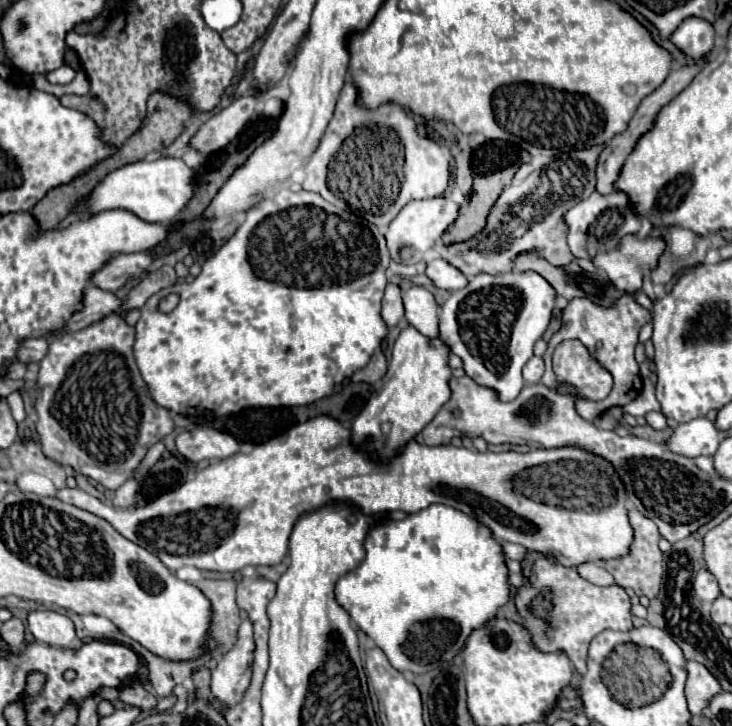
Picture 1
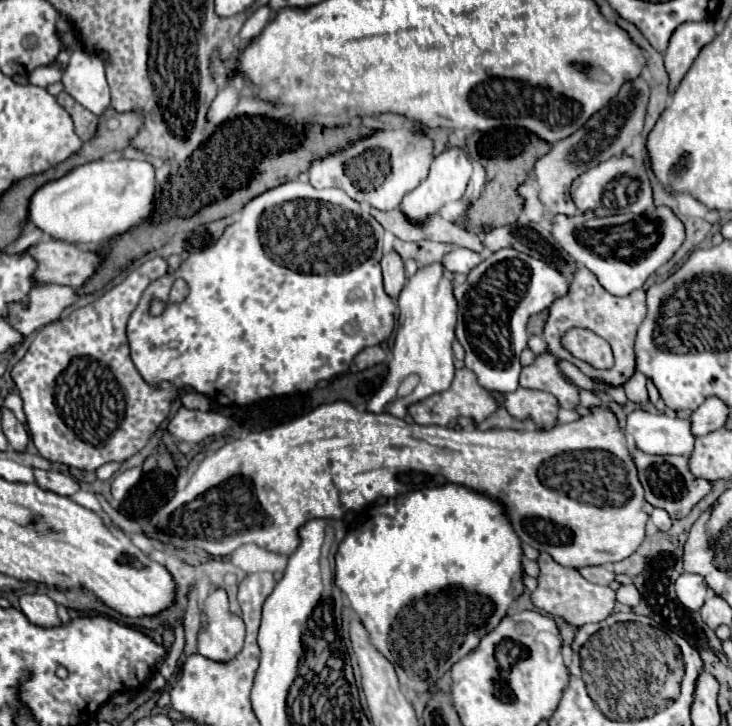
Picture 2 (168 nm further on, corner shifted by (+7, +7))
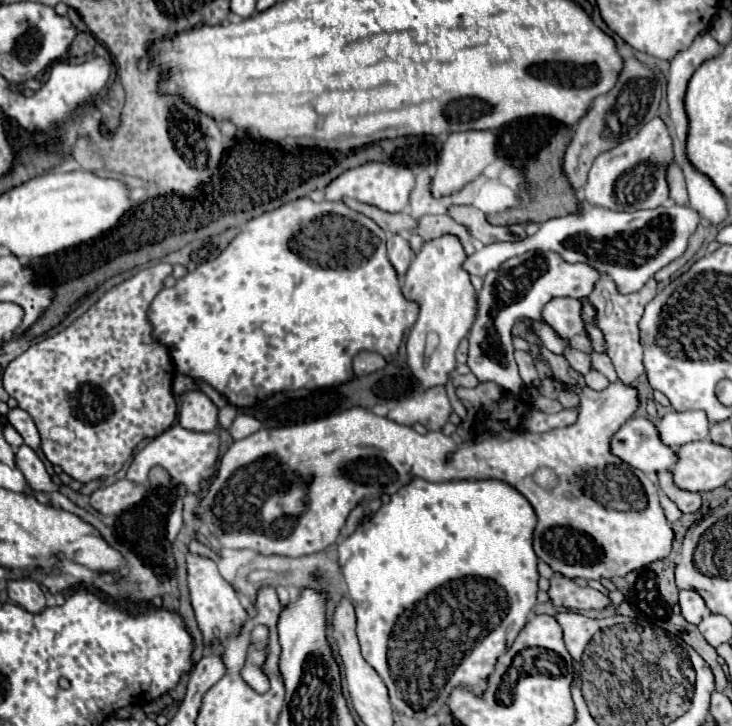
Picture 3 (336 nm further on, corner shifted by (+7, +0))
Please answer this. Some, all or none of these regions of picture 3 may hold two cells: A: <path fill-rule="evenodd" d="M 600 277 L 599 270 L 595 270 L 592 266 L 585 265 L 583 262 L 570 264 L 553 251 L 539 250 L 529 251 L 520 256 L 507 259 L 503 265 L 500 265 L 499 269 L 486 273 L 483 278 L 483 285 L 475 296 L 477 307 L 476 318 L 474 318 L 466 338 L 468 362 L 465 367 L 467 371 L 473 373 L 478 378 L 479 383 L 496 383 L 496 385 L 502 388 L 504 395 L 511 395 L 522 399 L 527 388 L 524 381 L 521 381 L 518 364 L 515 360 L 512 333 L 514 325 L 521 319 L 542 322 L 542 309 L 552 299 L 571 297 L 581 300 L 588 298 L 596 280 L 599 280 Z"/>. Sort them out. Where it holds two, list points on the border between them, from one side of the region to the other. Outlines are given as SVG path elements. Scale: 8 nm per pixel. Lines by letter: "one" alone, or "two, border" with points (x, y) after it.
A: one

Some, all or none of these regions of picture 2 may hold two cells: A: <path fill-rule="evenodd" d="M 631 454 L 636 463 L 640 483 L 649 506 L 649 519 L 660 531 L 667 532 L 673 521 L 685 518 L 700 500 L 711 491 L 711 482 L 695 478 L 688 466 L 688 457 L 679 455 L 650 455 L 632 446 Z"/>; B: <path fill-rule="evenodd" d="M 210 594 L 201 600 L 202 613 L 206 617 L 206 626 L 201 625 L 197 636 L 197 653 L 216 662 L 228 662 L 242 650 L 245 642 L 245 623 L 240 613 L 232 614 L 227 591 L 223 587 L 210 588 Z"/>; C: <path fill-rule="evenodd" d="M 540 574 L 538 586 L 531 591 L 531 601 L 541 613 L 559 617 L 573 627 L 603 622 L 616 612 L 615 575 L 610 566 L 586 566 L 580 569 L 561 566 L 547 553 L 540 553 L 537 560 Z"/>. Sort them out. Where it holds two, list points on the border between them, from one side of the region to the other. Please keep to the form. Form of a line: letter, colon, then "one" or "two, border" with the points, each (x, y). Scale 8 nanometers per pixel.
A: two, border (649, 506), (661, 507), (673, 520)
B: one
C: two, border (579, 569), (578, 571), (589, 581), (613, 586)

